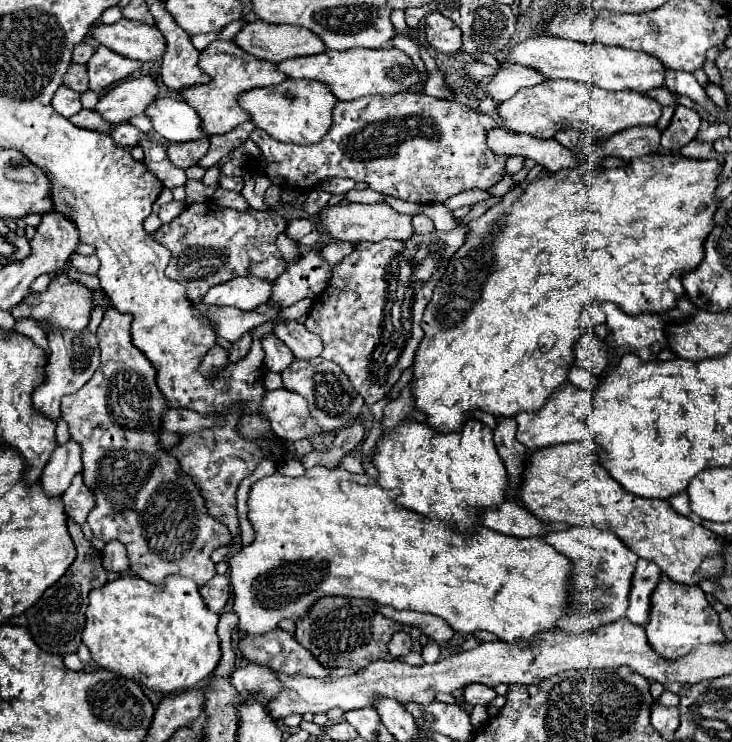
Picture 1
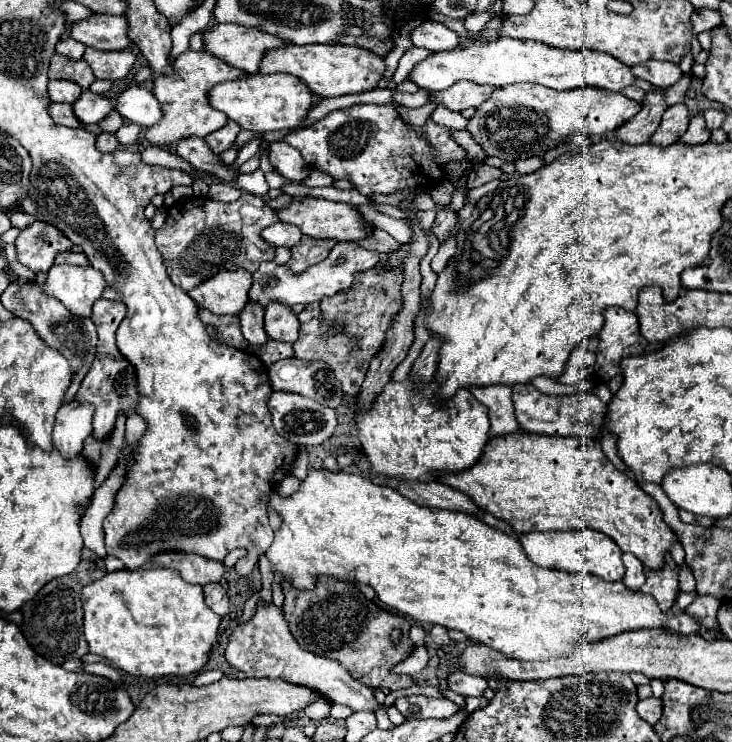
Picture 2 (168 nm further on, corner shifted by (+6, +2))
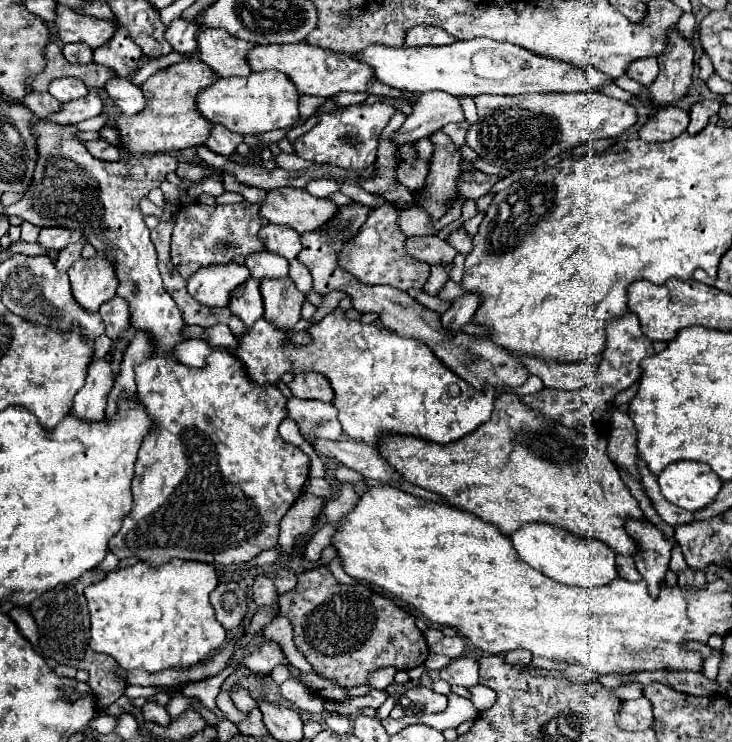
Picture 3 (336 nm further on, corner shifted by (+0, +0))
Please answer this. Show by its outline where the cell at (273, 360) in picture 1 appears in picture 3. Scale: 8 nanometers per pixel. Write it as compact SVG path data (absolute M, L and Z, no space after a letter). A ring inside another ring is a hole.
M250 277L242 285L238 285L232 291L230 303L228 303L230 311L234 315L238 315L246 327L252 327L264 315L264 307L262 305L264 303L262 303L260 287L258 287L258 281L254 277Z

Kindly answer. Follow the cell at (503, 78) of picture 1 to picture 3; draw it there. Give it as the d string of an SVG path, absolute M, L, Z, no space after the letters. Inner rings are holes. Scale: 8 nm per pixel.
M440 91L424 93L414 103L412 113L406 117L402 127L394 133L392 143L396 149L404 143L416 143L418 139L432 135L432 131L438 131L452 121L464 121L460 99Z

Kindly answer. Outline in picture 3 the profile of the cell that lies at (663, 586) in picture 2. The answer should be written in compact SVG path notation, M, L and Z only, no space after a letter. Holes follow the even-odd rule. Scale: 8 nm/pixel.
M628 519L624 527L630 539L634 539L636 543L636 569L648 583L648 593L656 597L660 593L658 587L668 571L672 543L664 537L662 529L658 529L648 519Z

